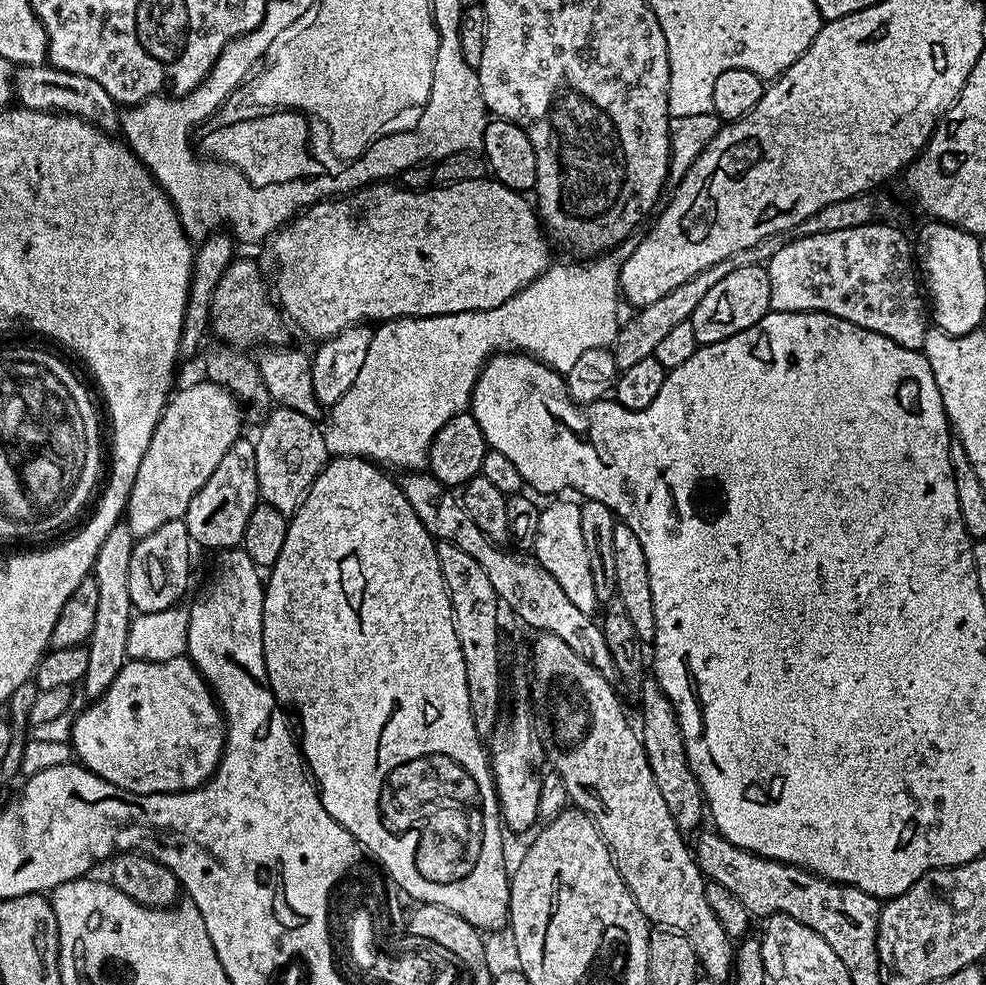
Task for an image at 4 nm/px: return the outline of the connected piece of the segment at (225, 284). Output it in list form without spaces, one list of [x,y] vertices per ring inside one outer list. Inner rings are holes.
[[[233,259],[232,265],[224,271],[218,286],[214,290],[214,298],[210,302],[210,318],[208,319],[211,335],[216,335],[213,337],[217,341],[231,342],[237,346],[248,346],[246,344],[254,344],[253,346],[283,345],[285,343],[285,321],[282,319],[279,307],[277,307],[270,295],[269,285],[268,288],[264,285],[264,276],[260,273],[260,268],[254,261],[240,259]]]

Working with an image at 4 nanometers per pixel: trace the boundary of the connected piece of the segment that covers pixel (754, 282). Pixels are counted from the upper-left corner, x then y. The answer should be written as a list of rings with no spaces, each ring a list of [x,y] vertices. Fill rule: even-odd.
[[[763,263],[754,266],[742,266],[738,270],[726,274],[722,282],[704,295],[702,302],[694,306],[692,325],[694,338],[701,344],[722,342],[757,322],[770,311],[770,274]]]

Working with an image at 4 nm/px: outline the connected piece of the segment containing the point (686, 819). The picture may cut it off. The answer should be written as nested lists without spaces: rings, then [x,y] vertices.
[[[656,679],[641,680],[638,691],[640,691],[641,724],[639,724],[638,735],[644,744],[650,770],[654,770],[654,782],[658,782],[658,790],[662,790],[662,798],[666,801],[666,806],[670,806],[670,814],[677,828],[685,834],[695,833],[701,827],[700,819],[705,819],[706,801],[698,778],[694,778],[694,770],[690,770],[690,762],[686,758],[686,746],[682,738],[678,714]]]

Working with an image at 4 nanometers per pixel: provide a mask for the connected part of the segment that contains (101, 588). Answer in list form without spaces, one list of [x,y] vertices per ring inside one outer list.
[[[121,522],[106,534],[106,542],[98,550],[98,558],[94,562],[90,575],[98,582],[98,611],[94,617],[94,630],[90,630],[86,647],[90,654],[90,663],[86,665],[86,674],[82,681],[82,689],[88,698],[99,698],[118,678],[118,674],[128,663],[126,642],[130,638],[130,626],[134,609],[130,598],[130,554],[134,537],[127,523]]]

